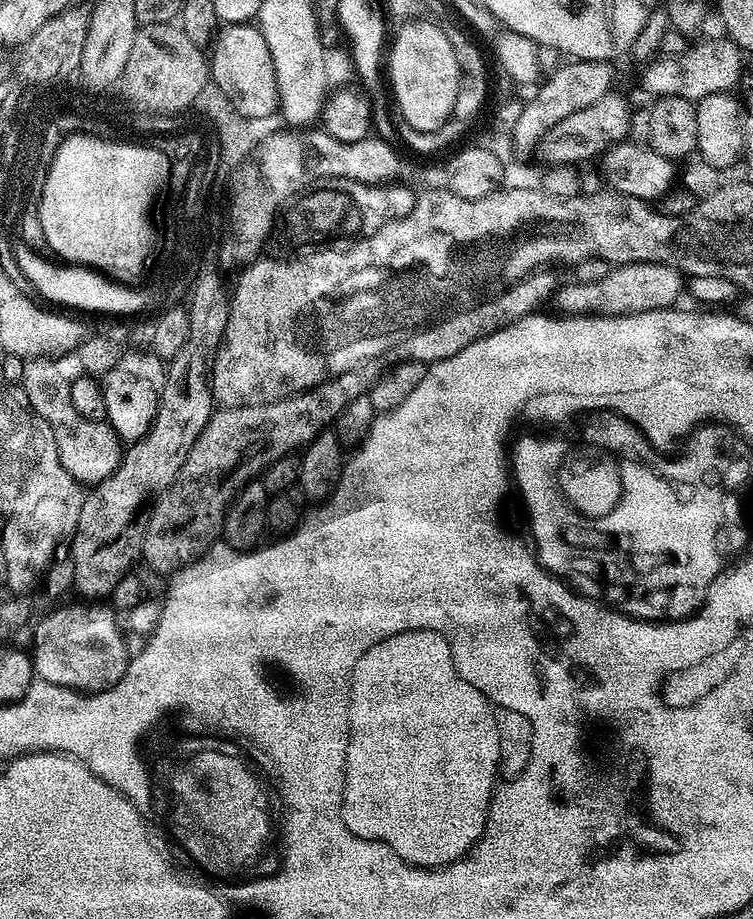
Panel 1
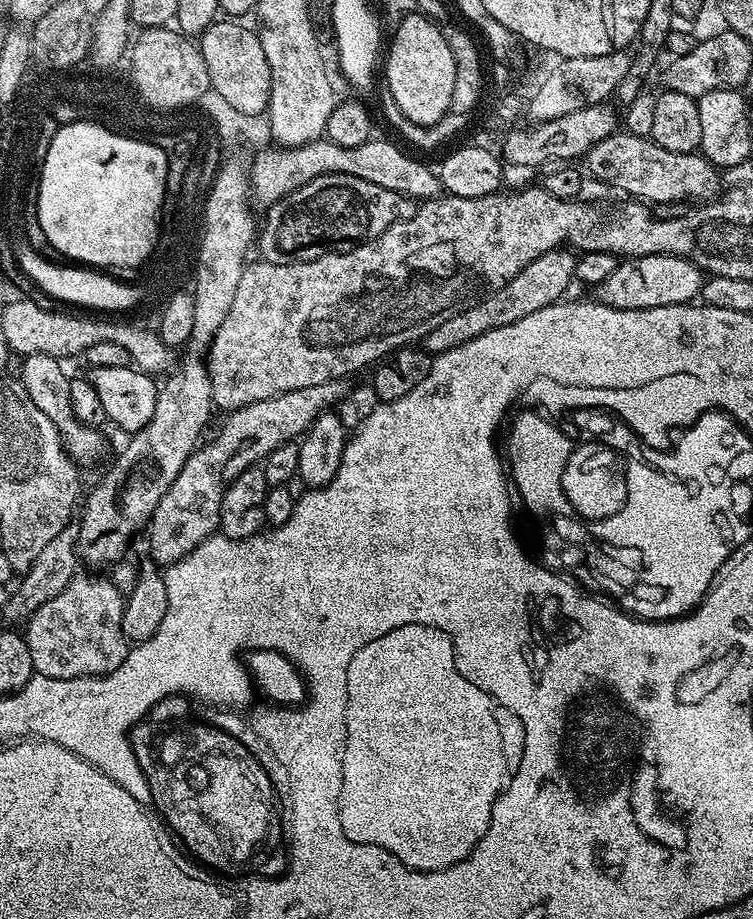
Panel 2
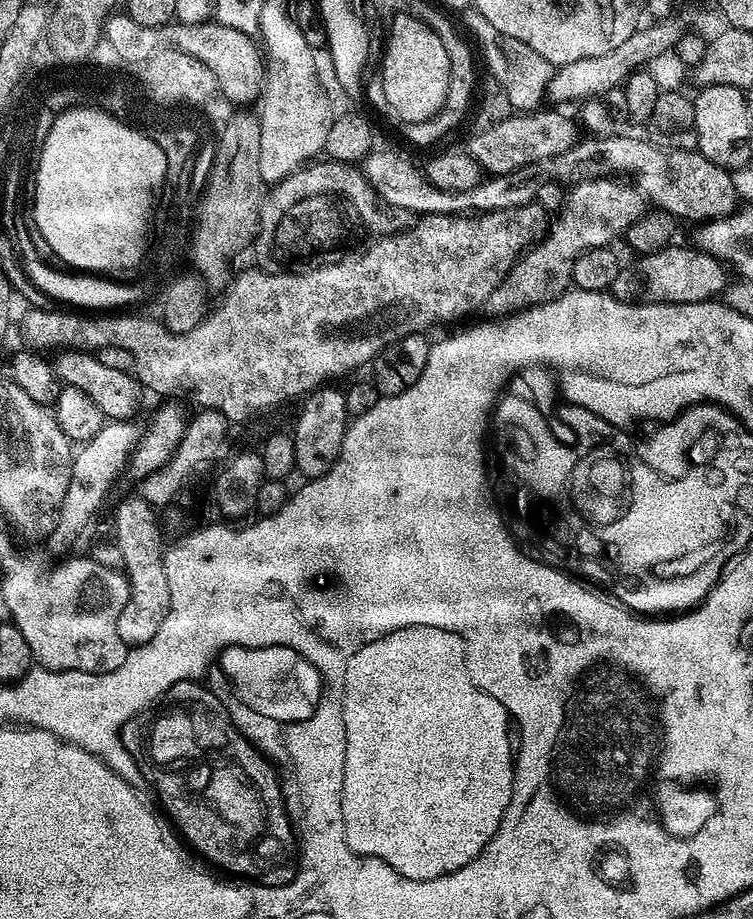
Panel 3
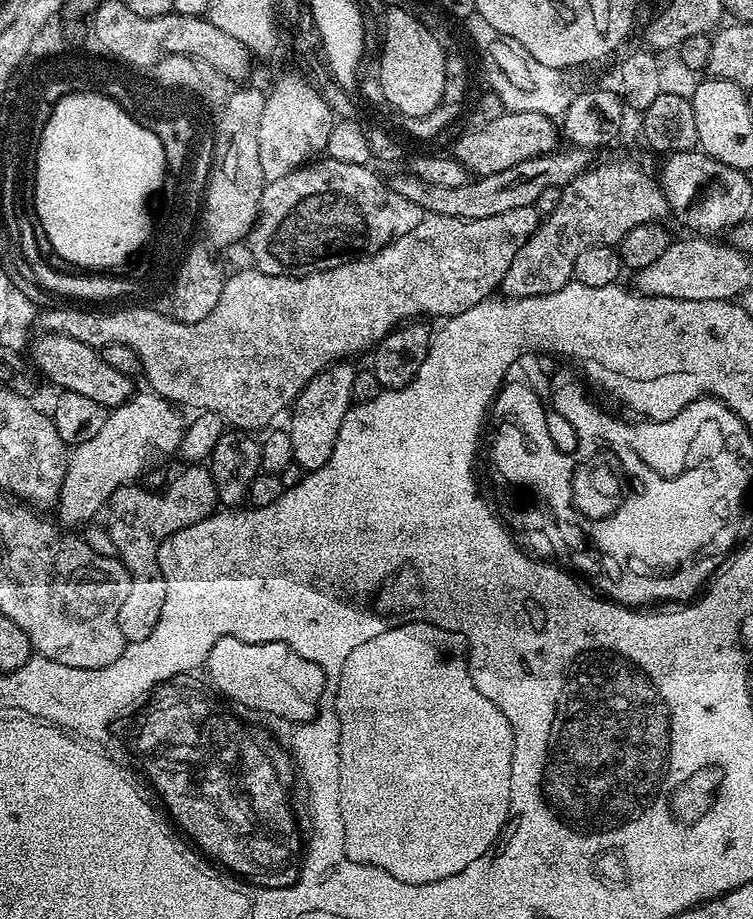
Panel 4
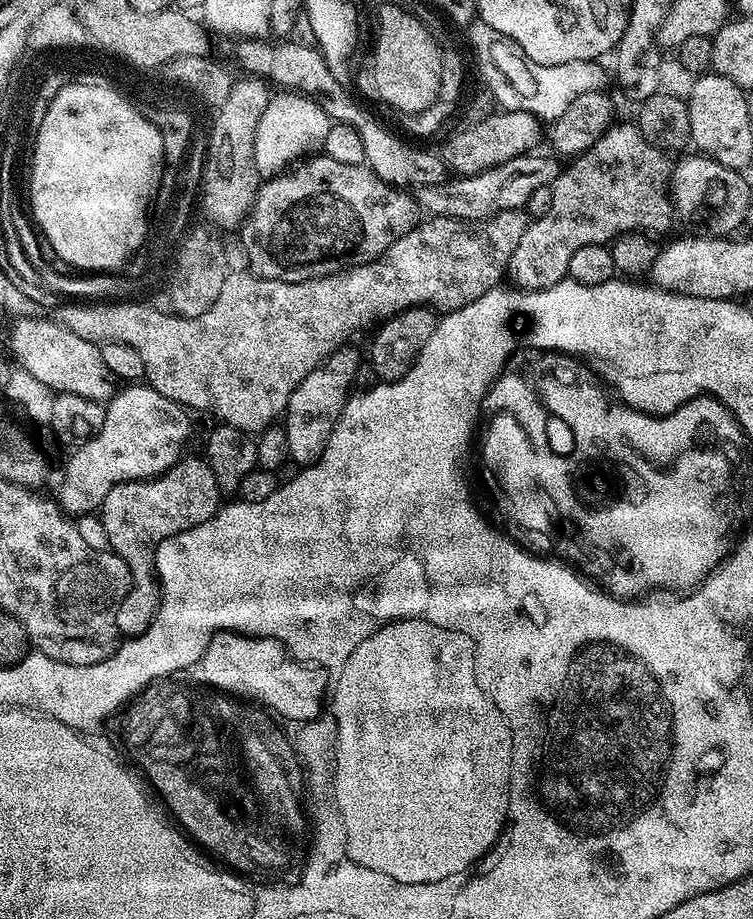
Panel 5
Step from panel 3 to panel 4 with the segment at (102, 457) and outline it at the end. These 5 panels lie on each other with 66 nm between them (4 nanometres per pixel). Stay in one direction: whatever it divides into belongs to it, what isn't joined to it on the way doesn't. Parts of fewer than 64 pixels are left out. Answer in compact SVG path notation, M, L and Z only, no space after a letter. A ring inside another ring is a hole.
M144 390L141 396L134 394L122 406L111 409L102 430L98 430L90 442L82 442L71 449L64 485L60 488L59 523L87 525L91 516L109 503L116 488L137 479L135 476L148 460L148 452L175 453L186 427L175 411L179 412L151 390Z

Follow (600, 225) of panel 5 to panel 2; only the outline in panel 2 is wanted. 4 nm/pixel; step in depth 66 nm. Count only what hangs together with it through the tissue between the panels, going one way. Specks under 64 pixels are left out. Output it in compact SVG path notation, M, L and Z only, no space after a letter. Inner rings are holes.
M563 247L542 254L542 258L534 258L534 262L525 266L509 284L502 286L502 290L490 294L482 303L454 314L454 318L446 318L442 326L434 326L434 330L430 330L426 337L427 351L432 354L449 352L466 342L474 342L474 338L482 338L482 334L490 330L510 326L518 322L518 318L526 318L526 314L534 314L546 306L557 303L563 297L560 295L567 290L568 283L573 283L576 261L577 257Z

